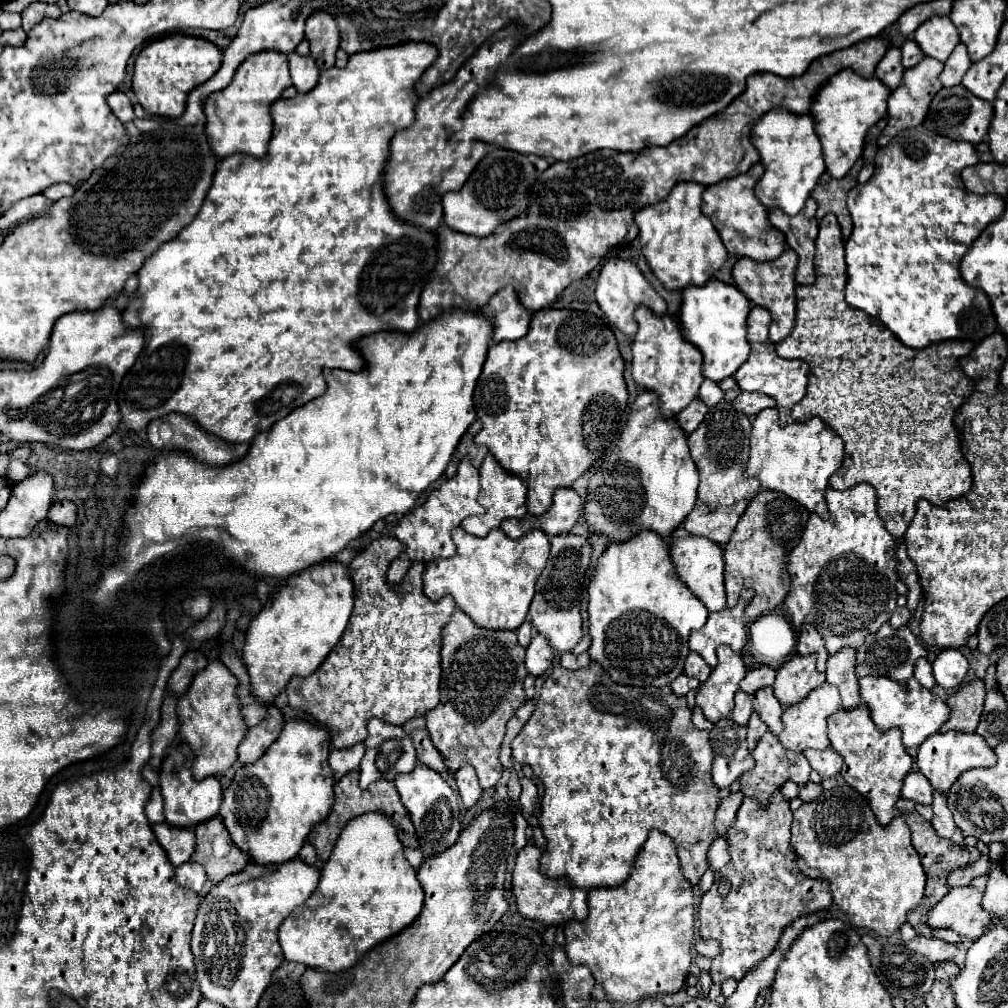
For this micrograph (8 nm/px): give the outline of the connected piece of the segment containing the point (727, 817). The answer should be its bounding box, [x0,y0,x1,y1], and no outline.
[714,791,744,837]

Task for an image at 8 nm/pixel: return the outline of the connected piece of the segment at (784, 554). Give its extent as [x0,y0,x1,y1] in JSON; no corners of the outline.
[724,489,808,621]

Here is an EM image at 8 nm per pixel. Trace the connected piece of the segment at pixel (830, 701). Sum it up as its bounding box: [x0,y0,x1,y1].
[778,683,842,753]

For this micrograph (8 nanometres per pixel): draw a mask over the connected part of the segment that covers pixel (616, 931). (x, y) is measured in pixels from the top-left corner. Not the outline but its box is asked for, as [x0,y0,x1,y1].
[564,831,694,1001]

